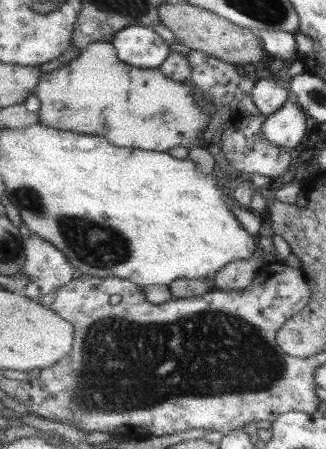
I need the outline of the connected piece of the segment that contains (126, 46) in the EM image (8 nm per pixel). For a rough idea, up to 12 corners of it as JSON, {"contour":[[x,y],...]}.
{"contour":[[143,25],[122,29],[112,43],[125,63],[160,68],[173,52]]}

